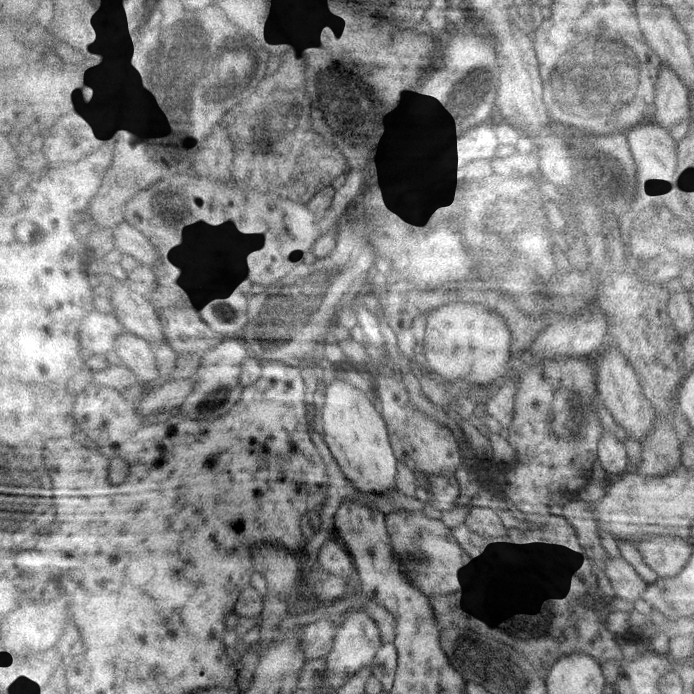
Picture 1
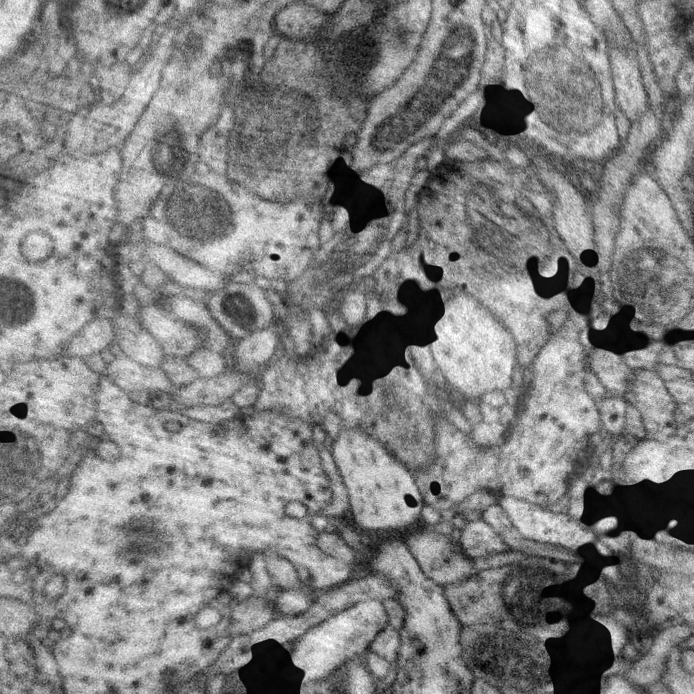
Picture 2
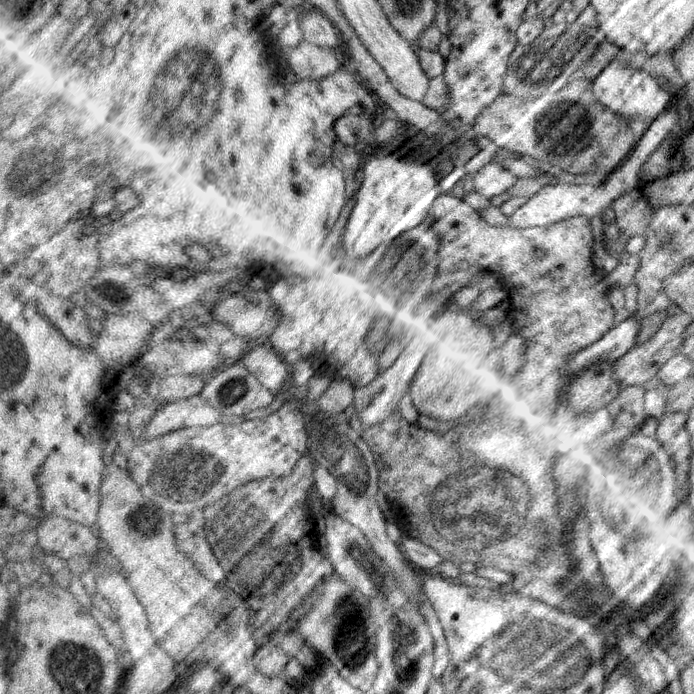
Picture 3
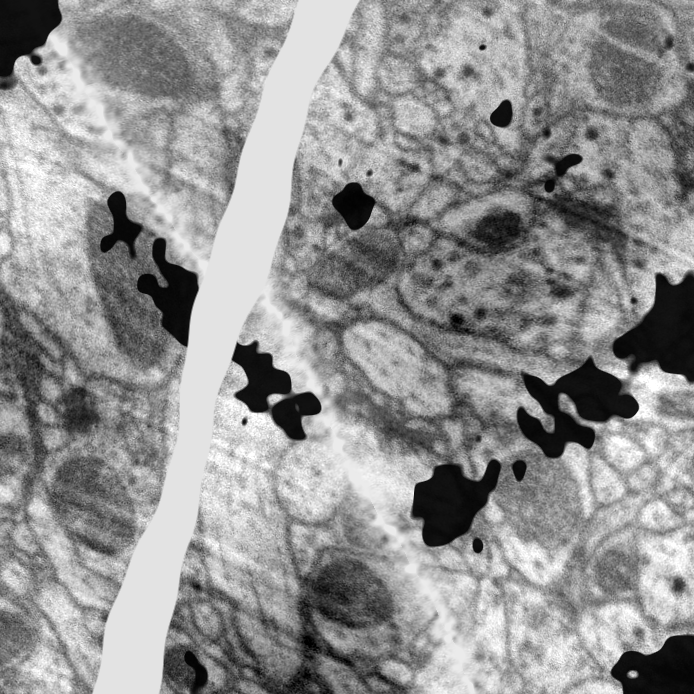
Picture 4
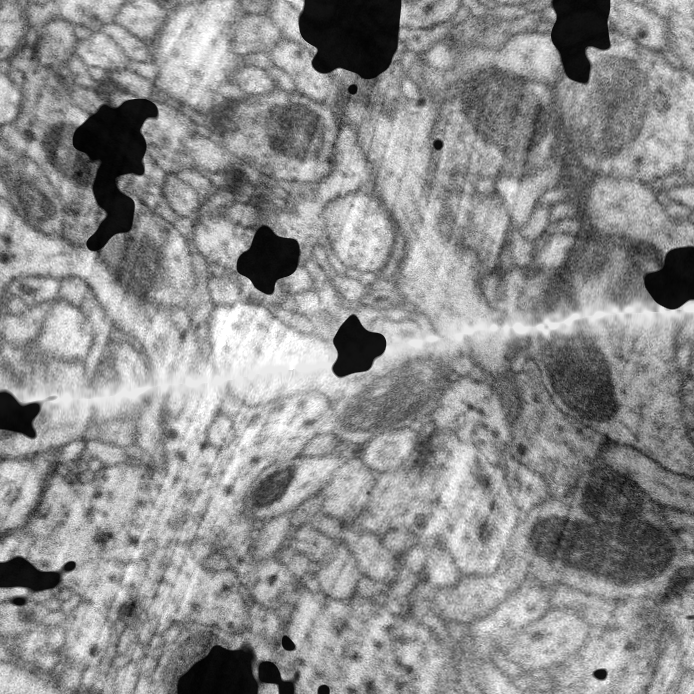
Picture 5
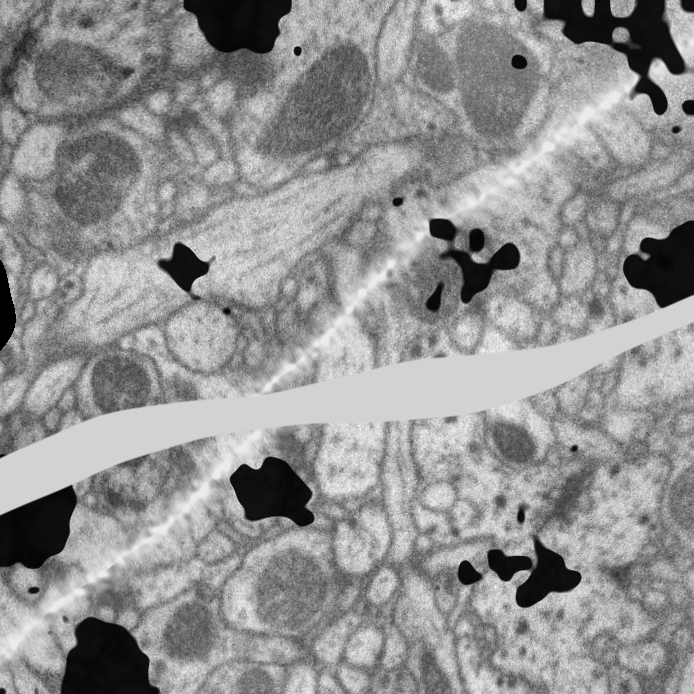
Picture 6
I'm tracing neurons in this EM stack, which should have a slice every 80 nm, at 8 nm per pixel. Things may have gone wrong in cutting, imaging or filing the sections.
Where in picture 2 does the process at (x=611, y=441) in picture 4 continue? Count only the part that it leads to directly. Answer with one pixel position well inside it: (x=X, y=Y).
(x=346, y=635)

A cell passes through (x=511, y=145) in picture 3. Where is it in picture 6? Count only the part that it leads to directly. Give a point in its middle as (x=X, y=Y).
(x=174, y=648)

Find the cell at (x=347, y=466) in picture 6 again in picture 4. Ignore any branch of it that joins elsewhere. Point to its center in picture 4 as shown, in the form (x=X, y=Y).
(x=390, y=358)

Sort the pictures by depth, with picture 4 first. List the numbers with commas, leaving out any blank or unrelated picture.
4, 6, 5, 1, 2, 3

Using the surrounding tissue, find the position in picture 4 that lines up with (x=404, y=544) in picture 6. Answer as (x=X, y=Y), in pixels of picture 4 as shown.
(x=547, y=375)

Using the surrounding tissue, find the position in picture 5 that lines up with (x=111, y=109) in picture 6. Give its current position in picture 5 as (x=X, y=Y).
(x=572, y=141)

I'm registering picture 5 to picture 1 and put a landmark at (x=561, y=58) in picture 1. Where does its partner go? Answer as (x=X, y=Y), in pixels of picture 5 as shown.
(x=630, y=145)

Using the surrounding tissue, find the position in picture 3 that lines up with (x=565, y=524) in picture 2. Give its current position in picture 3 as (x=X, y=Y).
(x=591, y=205)

